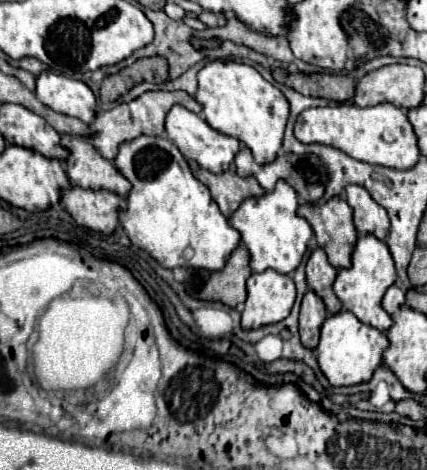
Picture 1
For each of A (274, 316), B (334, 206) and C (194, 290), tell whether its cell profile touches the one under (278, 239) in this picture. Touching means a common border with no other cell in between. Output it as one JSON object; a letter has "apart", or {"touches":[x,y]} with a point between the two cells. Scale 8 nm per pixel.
{"A":{"touches":[273,269]},"B":{"touches":[311,227]},"C":{"touches":[249,255]}}

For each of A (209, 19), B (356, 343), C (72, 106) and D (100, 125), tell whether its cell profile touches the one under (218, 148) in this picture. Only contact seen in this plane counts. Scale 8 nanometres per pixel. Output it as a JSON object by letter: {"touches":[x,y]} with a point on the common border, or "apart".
{"A":"apart","B":"apart","C":"apart","D":{"touches":[184,108]}}

